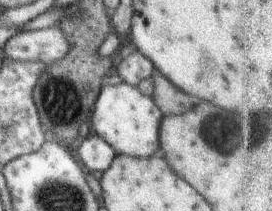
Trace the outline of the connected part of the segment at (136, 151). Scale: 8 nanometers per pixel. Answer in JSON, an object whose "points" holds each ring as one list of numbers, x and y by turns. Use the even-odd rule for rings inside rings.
{"points":[[120,83,105,84,100,89,92,115,90,129,114,148,117,155,147,158,160,152,160,121,162,111,151,97,146,97,137,86]]}

